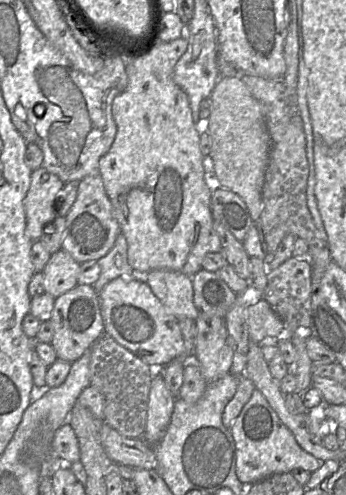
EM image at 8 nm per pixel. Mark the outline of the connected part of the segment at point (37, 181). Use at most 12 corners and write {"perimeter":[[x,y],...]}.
{"perimeter":[[42,166],[24,198],[25,232],[39,240],[64,183]]}

